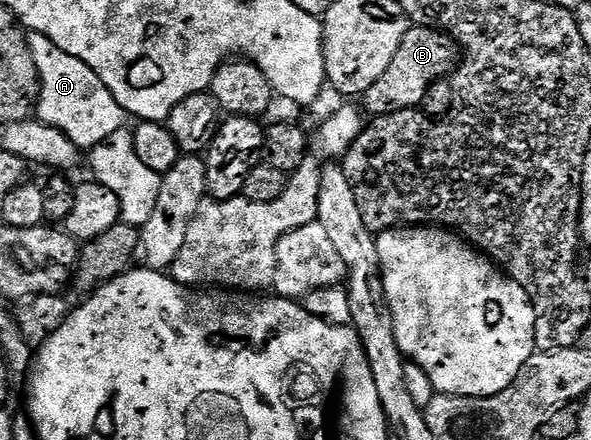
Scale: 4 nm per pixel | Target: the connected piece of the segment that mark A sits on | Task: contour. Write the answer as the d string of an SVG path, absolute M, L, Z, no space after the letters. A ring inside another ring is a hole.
M27 33L26 42L30 45L38 74L36 114L39 121L65 132L80 150L93 149L102 140L127 125L126 110L115 100L113 92L96 72L88 68L82 60L56 48L52 40L48 40L48 36L43 34Z

